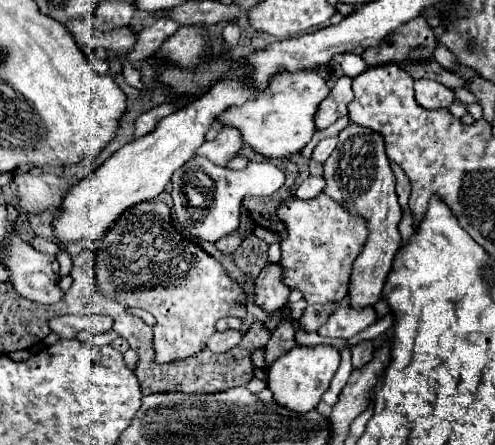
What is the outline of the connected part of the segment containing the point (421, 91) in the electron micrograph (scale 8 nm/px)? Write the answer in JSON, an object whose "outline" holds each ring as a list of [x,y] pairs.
{"outline":[[[415,80],[415,100],[427,108],[447,108],[455,102],[455,92],[435,80]]]}

